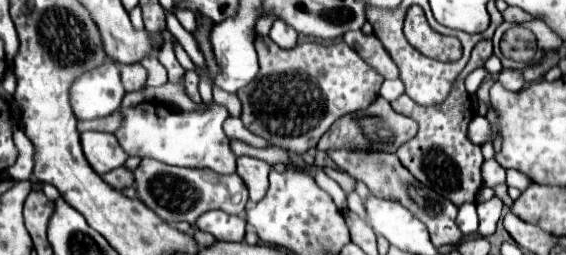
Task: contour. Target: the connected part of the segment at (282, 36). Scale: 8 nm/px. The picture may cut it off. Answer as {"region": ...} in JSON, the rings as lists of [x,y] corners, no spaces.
{"region":[[[276,20],[274,24],[272,24],[272,28],[270,28],[270,34],[268,34],[280,48],[294,48],[296,46],[296,32],[288,26],[288,24],[284,24],[282,20]]]}

